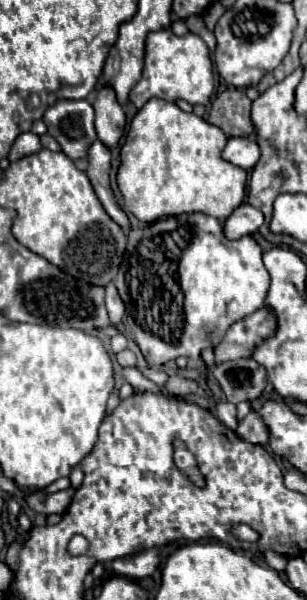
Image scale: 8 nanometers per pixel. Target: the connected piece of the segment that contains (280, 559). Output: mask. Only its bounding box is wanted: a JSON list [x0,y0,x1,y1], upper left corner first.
[264,551,288,571]

